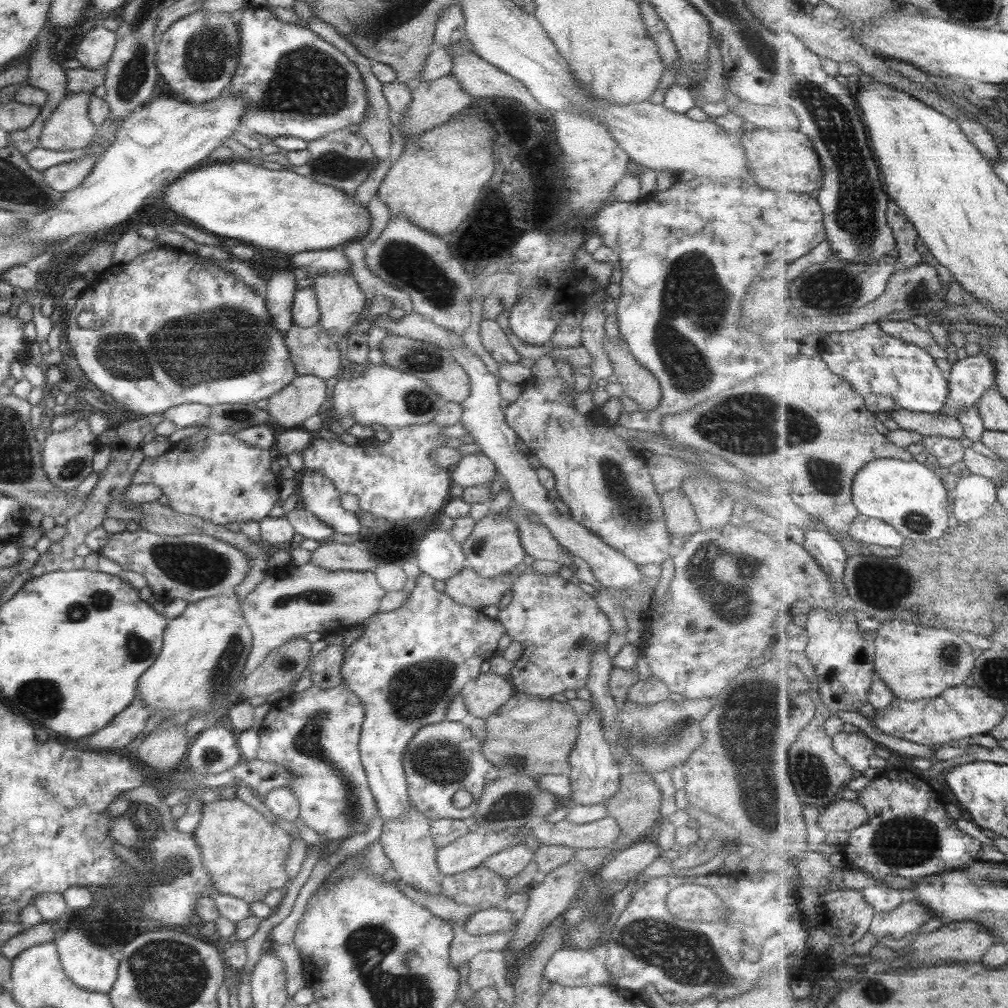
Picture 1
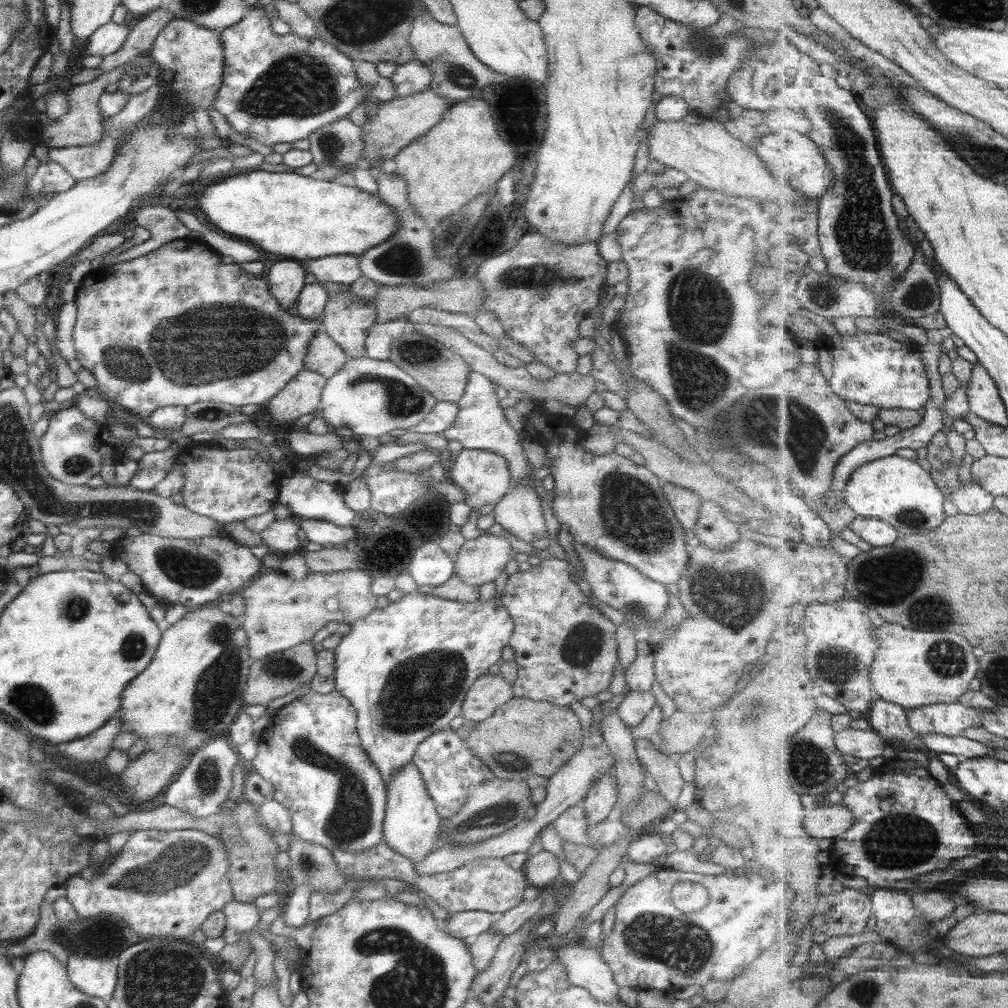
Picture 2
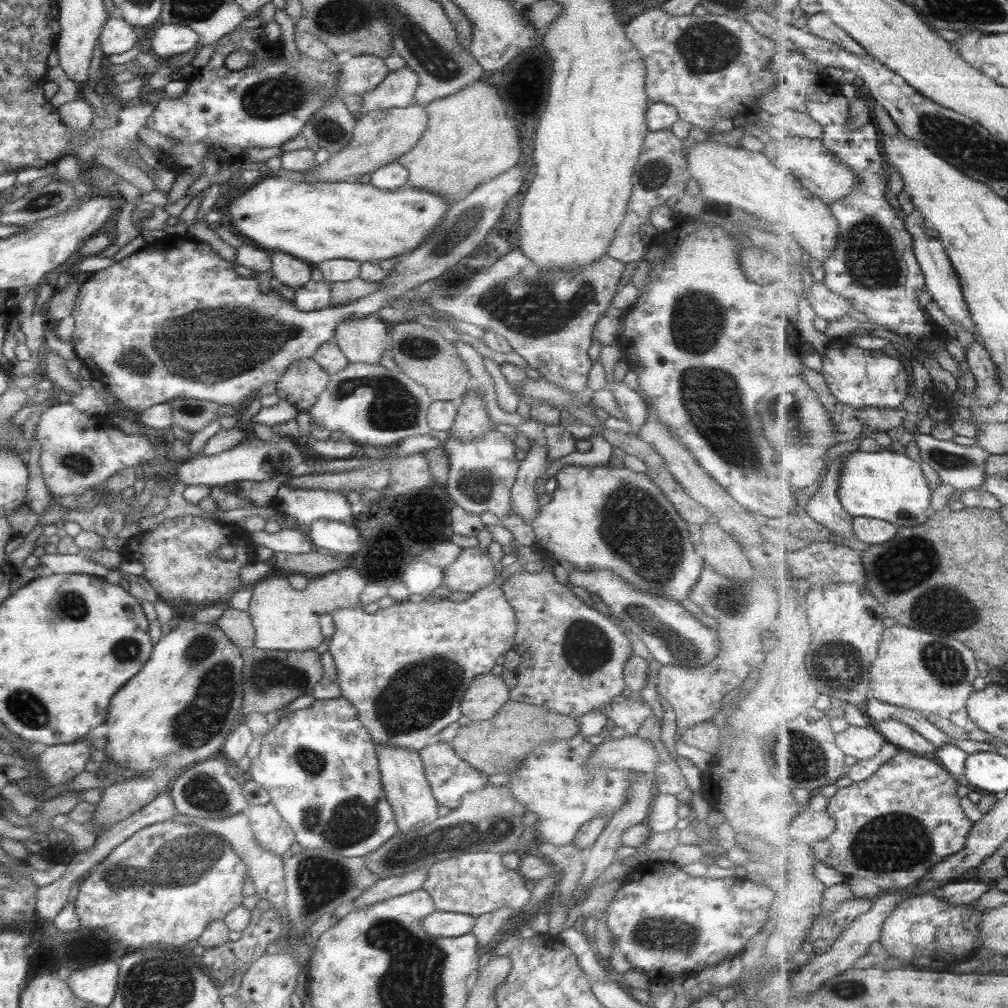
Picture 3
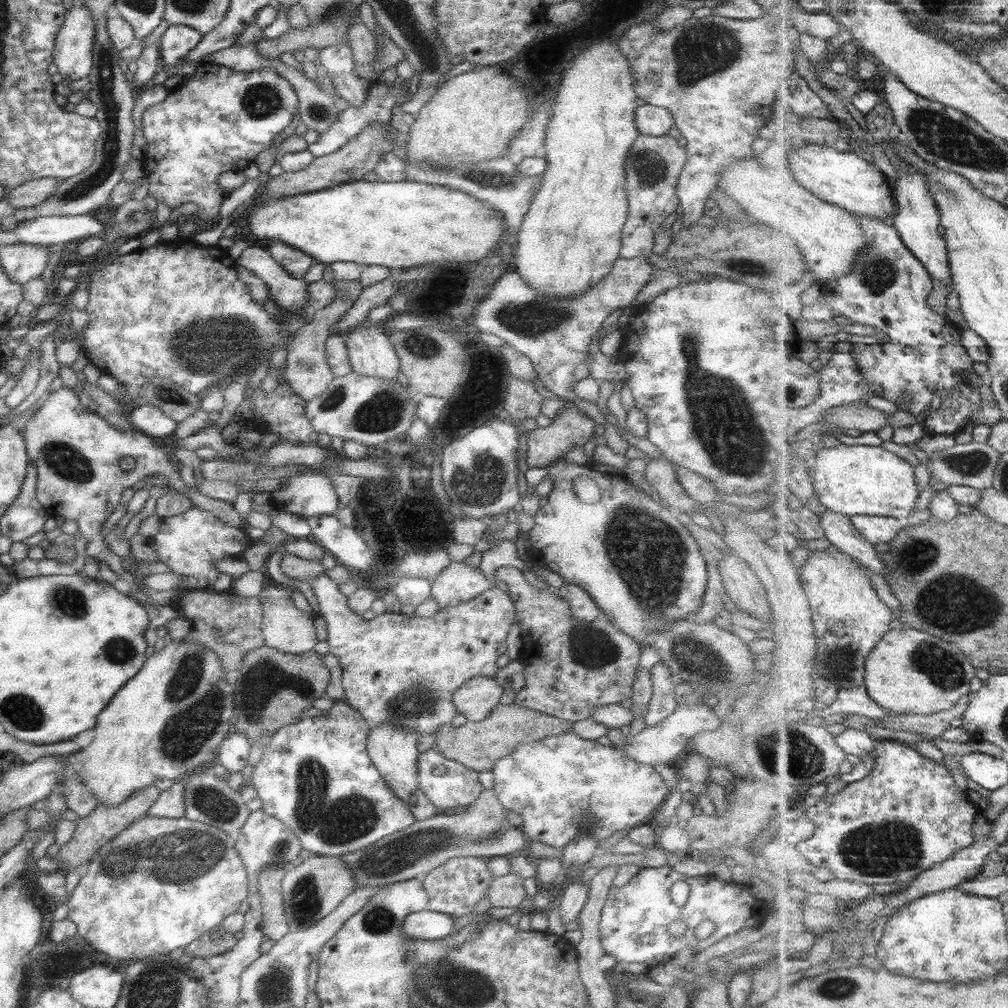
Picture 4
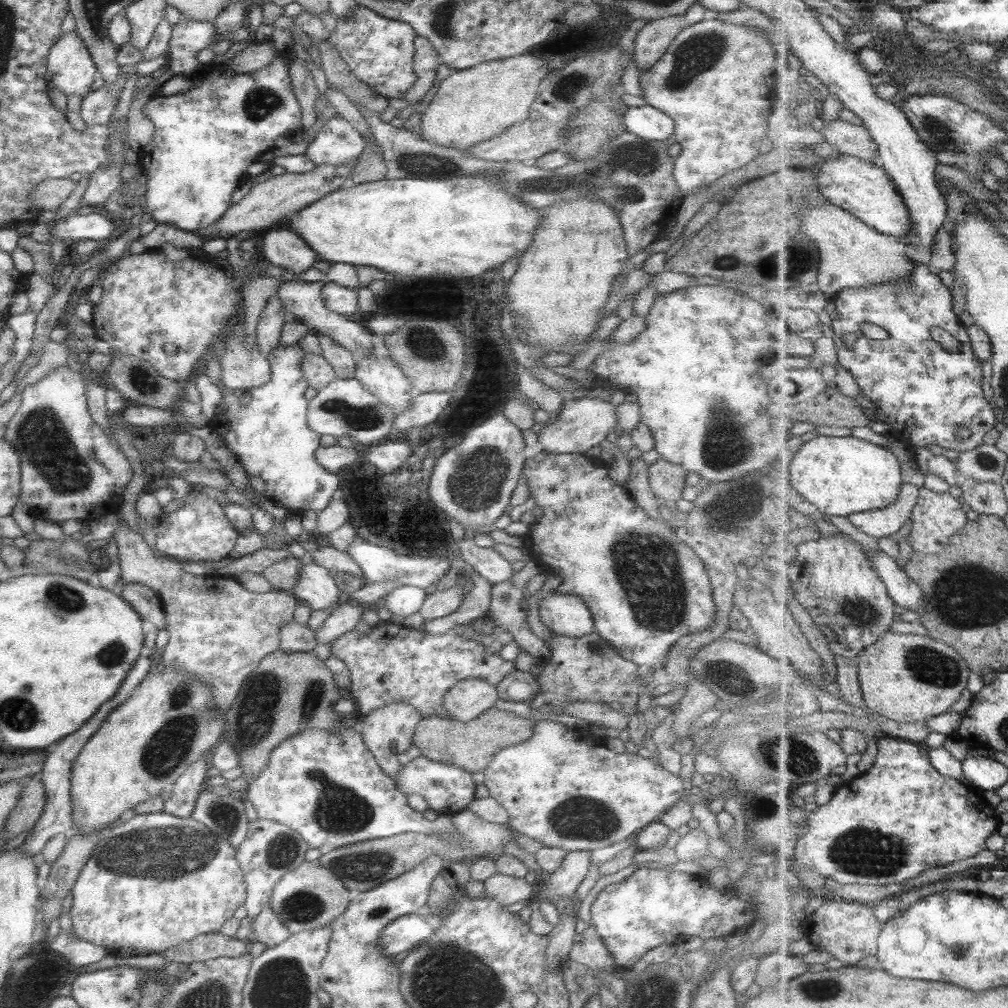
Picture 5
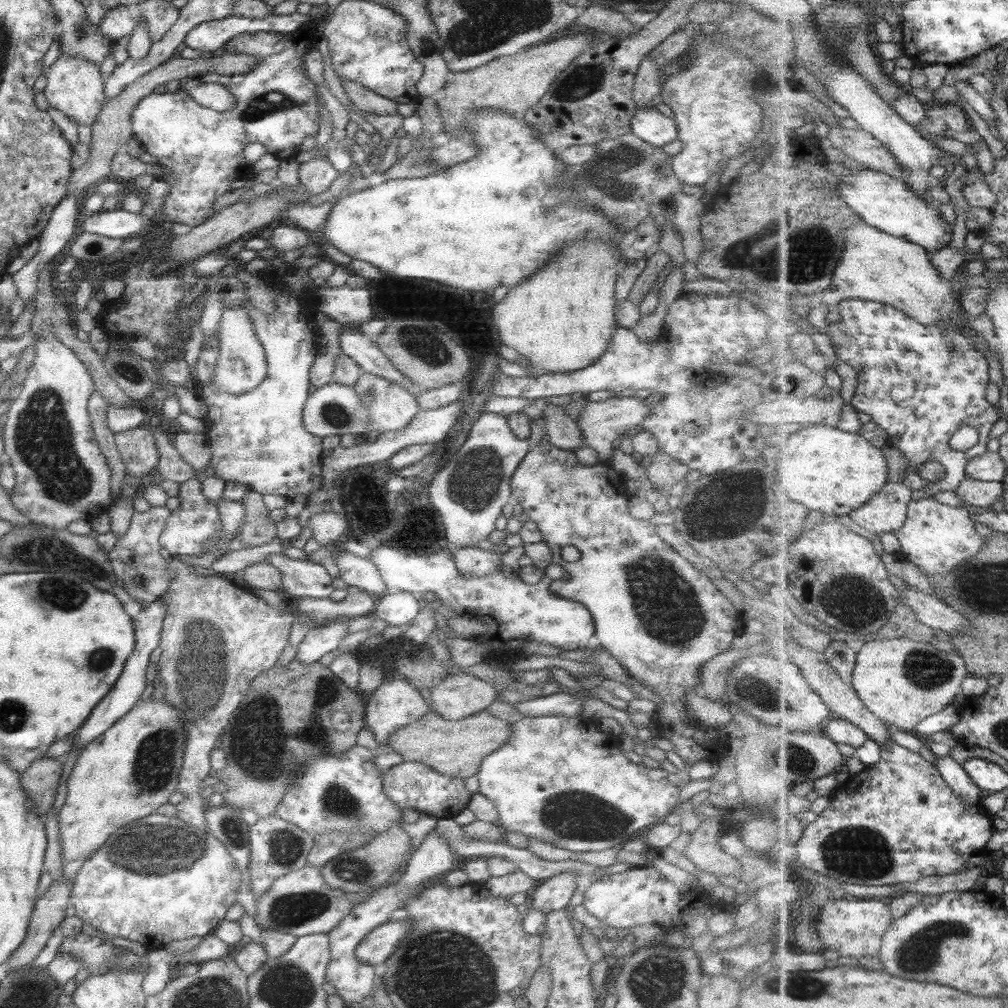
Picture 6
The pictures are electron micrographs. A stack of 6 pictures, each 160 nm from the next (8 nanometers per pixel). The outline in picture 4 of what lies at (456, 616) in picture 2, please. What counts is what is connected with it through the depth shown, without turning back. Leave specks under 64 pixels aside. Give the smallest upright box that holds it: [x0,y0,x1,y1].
[309,540,527,736]

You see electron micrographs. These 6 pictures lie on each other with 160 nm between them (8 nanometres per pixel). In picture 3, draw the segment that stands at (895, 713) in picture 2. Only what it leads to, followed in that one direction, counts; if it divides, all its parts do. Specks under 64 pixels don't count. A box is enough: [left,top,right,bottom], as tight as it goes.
[871,720,937,755]

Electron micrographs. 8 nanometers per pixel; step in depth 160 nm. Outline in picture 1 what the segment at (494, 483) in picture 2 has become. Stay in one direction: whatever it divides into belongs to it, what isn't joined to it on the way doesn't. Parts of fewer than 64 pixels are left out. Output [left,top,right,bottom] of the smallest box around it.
[450,454,495,488]

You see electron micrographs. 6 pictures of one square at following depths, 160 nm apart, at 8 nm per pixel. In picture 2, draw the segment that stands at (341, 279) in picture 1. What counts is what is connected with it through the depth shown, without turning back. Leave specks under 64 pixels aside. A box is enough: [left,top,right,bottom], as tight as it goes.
[321,295,376,358]

